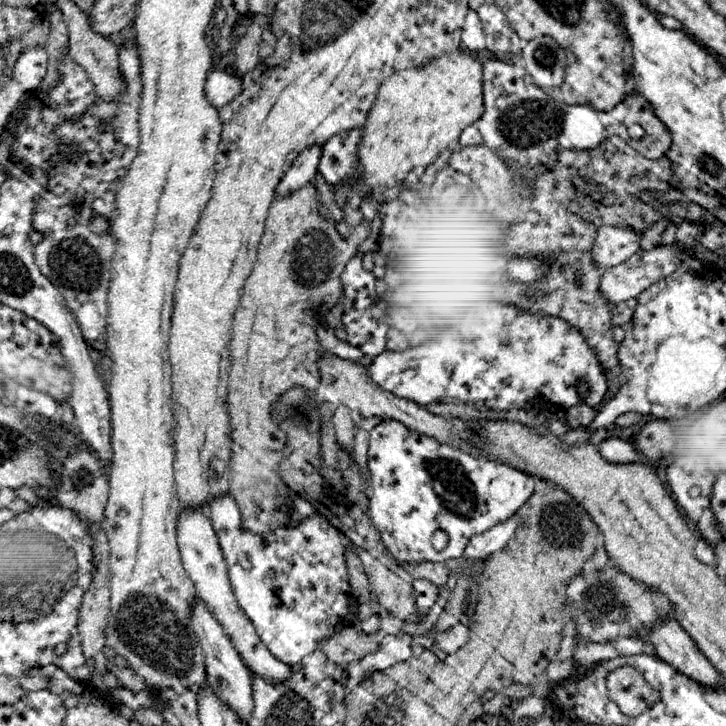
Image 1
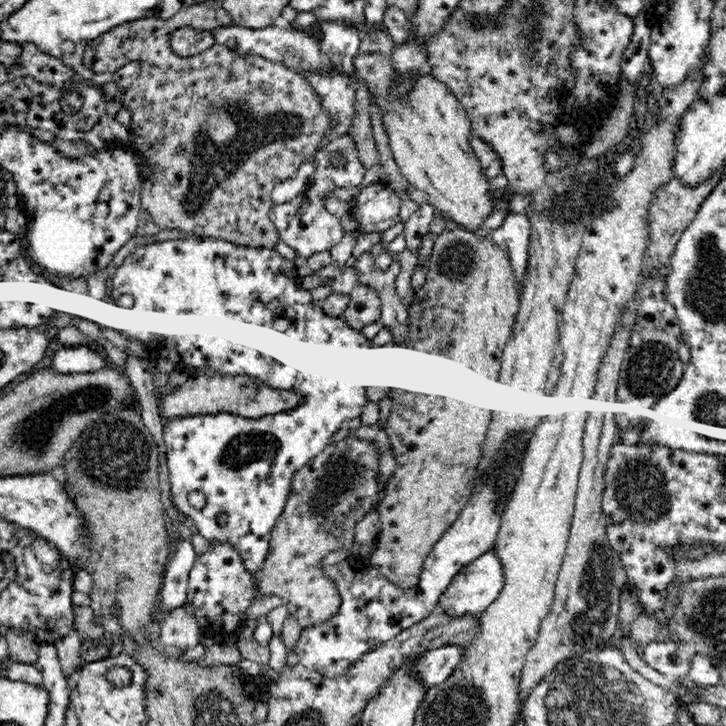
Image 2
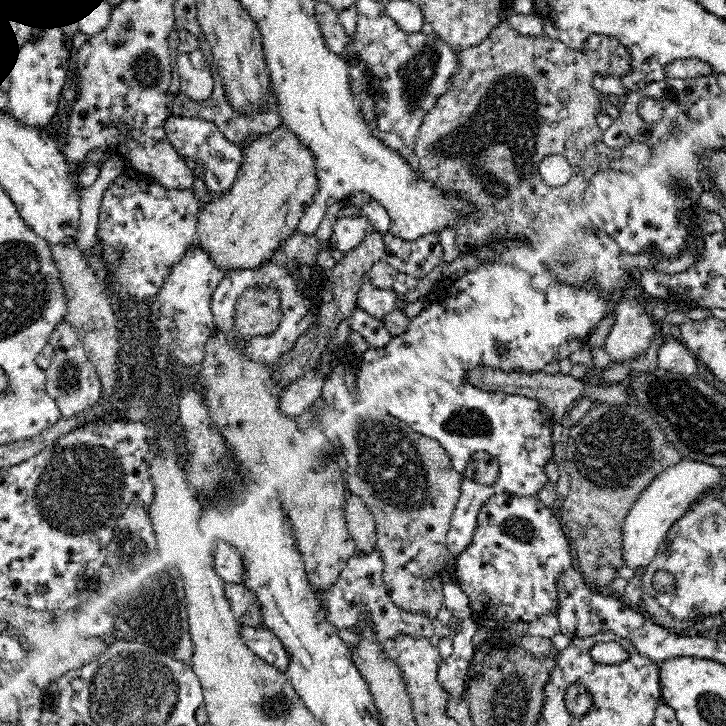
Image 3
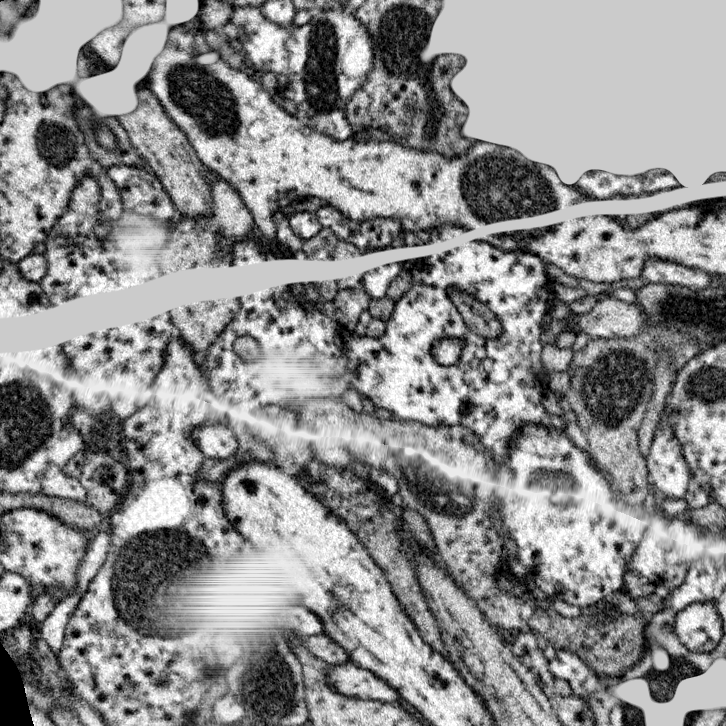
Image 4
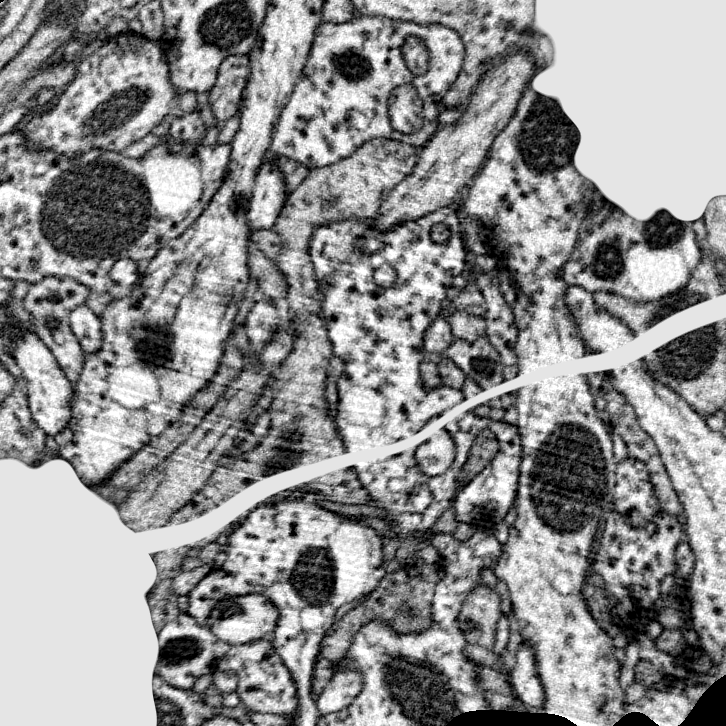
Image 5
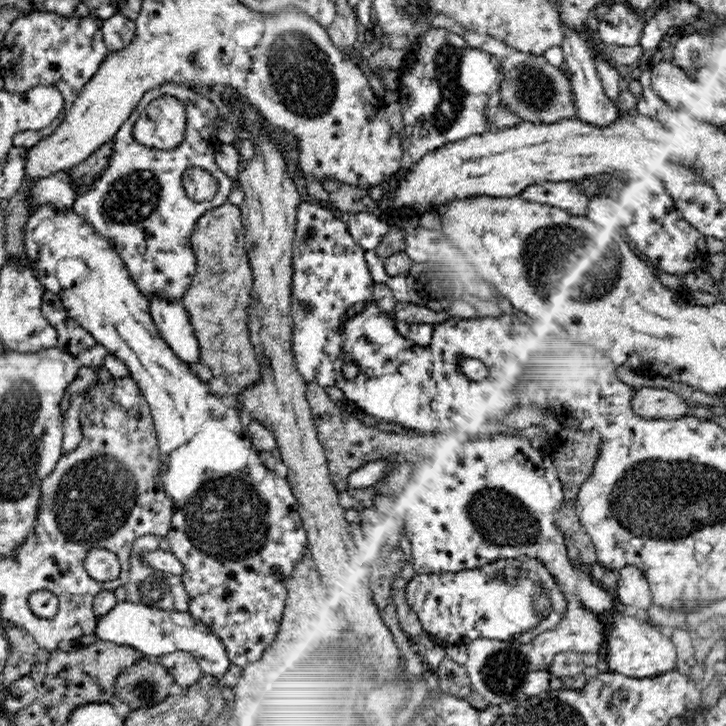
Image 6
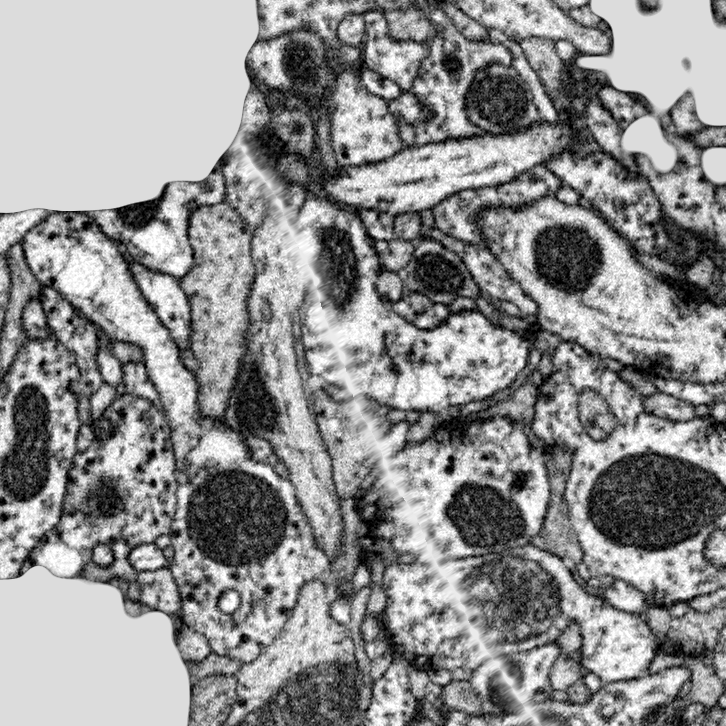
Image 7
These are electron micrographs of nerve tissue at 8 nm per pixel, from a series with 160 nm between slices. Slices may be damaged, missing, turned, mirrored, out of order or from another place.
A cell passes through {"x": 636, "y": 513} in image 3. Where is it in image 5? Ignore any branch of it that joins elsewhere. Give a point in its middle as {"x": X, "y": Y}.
{"x": 343, "y": 689}

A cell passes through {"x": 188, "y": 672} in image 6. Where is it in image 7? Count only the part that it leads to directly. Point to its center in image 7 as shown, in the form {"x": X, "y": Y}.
{"x": 192, "y": 647}

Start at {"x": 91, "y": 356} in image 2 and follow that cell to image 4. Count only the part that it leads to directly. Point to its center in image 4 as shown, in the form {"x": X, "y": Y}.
{"x": 659, "y": 270}

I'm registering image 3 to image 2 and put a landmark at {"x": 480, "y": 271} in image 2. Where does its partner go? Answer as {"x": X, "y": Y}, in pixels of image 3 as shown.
{"x": 243, "y": 296}

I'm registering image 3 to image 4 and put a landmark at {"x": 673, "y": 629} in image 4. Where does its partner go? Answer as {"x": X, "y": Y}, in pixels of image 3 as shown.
{"x": 563, "y": 691}

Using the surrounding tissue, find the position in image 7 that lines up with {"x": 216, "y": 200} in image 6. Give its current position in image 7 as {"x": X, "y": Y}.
{"x": 223, "y": 199}

